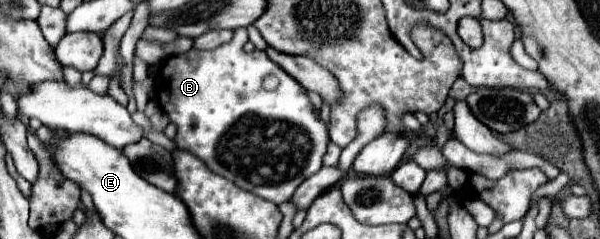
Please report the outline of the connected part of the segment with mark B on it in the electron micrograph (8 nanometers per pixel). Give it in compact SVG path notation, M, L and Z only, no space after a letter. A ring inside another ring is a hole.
M237 28L231 41L219 49L191 49L181 55L167 57L161 71L155 73L155 99L179 131L179 143L177 135L173 139L179 149L197 155L213 173L233 181L237 187L281 205L293 197L295 189L307 177L321 169L329 133L327 125L313 111L305 89L291 75L273 63L265 51L255 49L253 53L245 53L243 47L248 38L246 28Z

